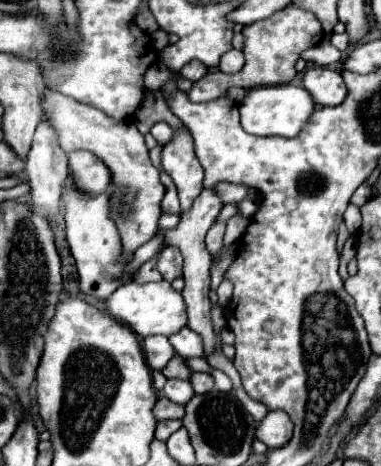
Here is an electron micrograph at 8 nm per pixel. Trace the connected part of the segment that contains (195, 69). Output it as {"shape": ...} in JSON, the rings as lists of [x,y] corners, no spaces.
{"shape":[[[189,61],[183,69],[181,69],[181,75],[189,81],[199,81],[205,73],[209,73],[209,67],[207,65],[201,65],[201,61]]]}

